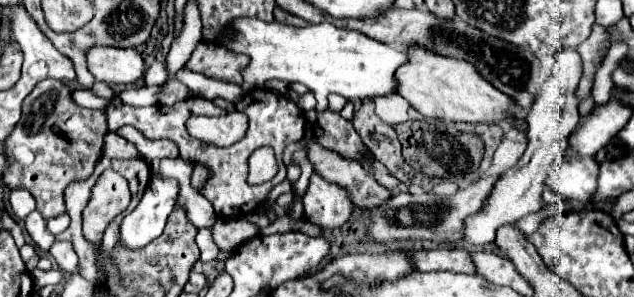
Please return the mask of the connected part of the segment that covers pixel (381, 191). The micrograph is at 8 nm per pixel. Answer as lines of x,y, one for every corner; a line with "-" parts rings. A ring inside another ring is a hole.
314,139
308,145
308,153
310,161
316,167
316,173
332,183
346,187
356,207
376,209
390,199
392,193
386,187
378,185
378,181
358,161
344,159
342,155
320,147

